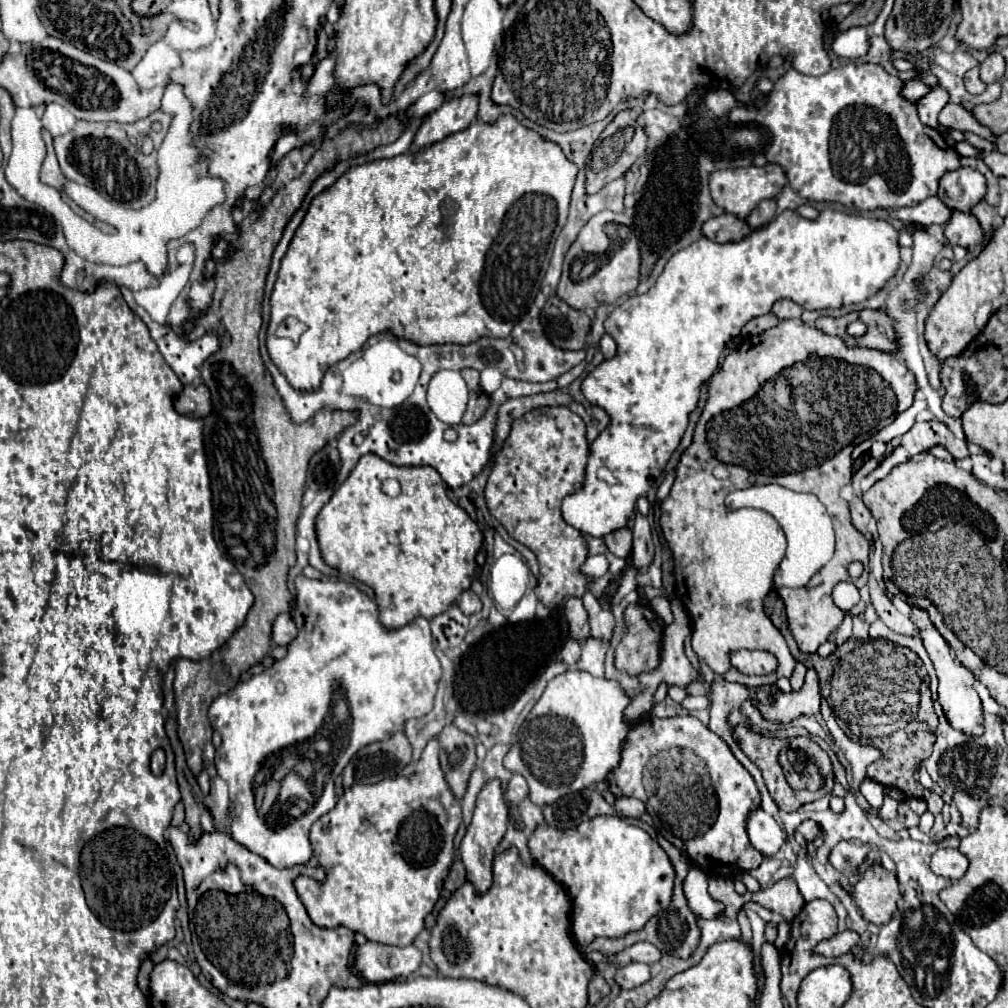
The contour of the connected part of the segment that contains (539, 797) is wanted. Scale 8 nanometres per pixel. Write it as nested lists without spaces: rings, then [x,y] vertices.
[[[567,670],[547,684],[543,696],[519,728],[515,744],[507,752],[503,766],[509,772],[521,774],[527,780],[529,800],[535,806],[553,804],[569,792],[593,786],[595,782],[605,780],[607,774],[619,766],[619,748],[627,738],[627,732],[631,730],[629,724],[623,724],[623,708],[627,708],[627,704],[629,698],[617,682],[607,678],[595,678],[589,672],[581,670]]]

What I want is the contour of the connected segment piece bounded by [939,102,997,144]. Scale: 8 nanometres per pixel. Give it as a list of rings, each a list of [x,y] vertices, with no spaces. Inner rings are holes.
[[[947,102],[945,108],[939,112],[939,124],[945,126],[945,128],[957,128],[957,130],[961,130],[961,132],[975,132],[977,136],[987,138],[987,140],[993,142],[993,144],[997,142],[997,136],[995,136],[989,128],[981,126],[981,124],[973,118],[973,114],[967,112],[961,104]]]

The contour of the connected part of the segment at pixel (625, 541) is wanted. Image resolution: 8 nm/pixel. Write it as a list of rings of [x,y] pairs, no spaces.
[[[621,528],[619,532],[611,532],[603,538],[607,550],[619,558],[629,558],[631,552],[631,530],[629,528]]]

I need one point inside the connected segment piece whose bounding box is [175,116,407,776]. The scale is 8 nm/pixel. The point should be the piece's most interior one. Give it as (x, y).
(258, 460)

